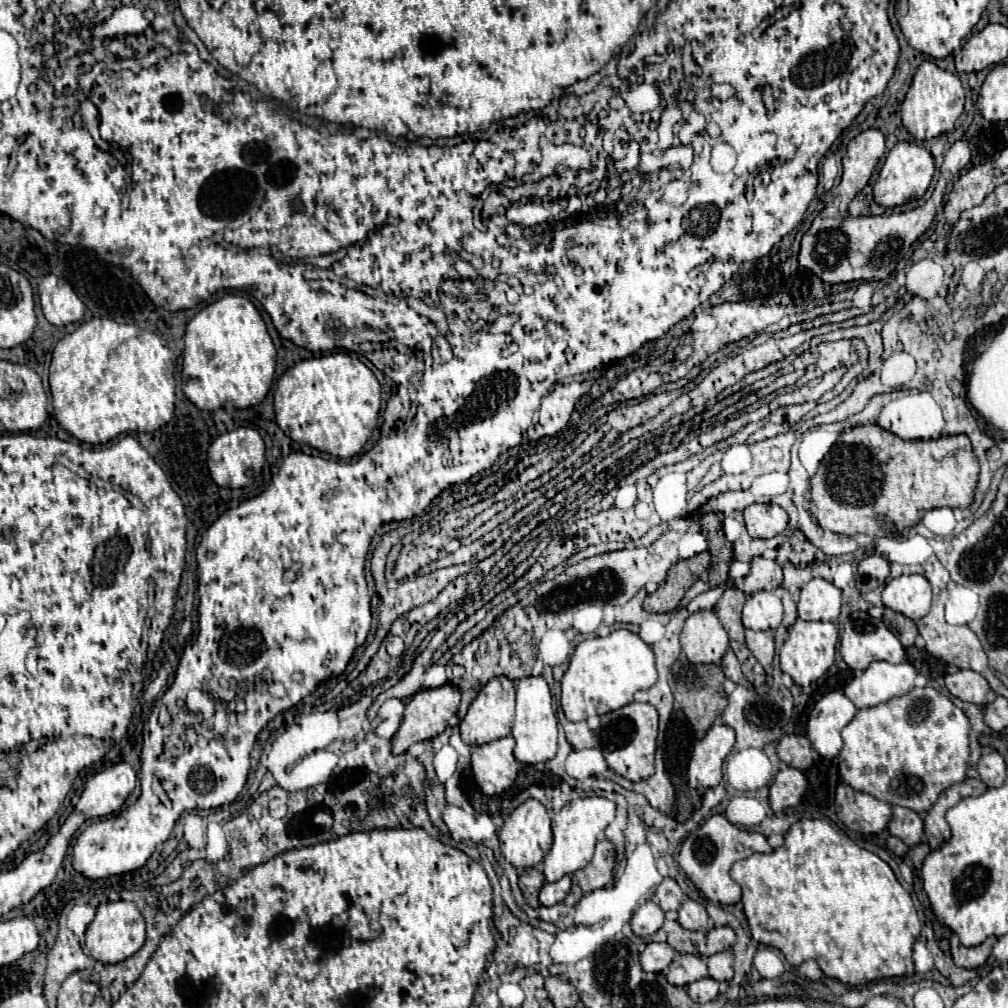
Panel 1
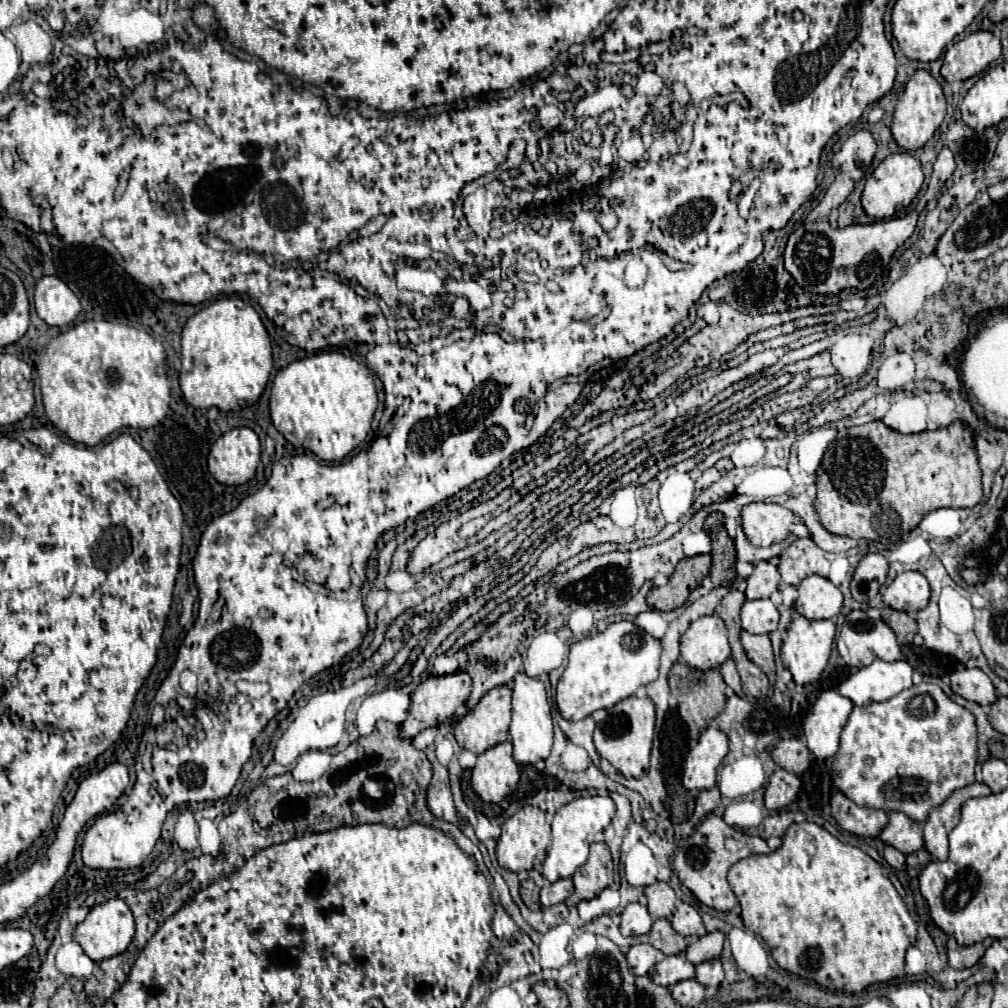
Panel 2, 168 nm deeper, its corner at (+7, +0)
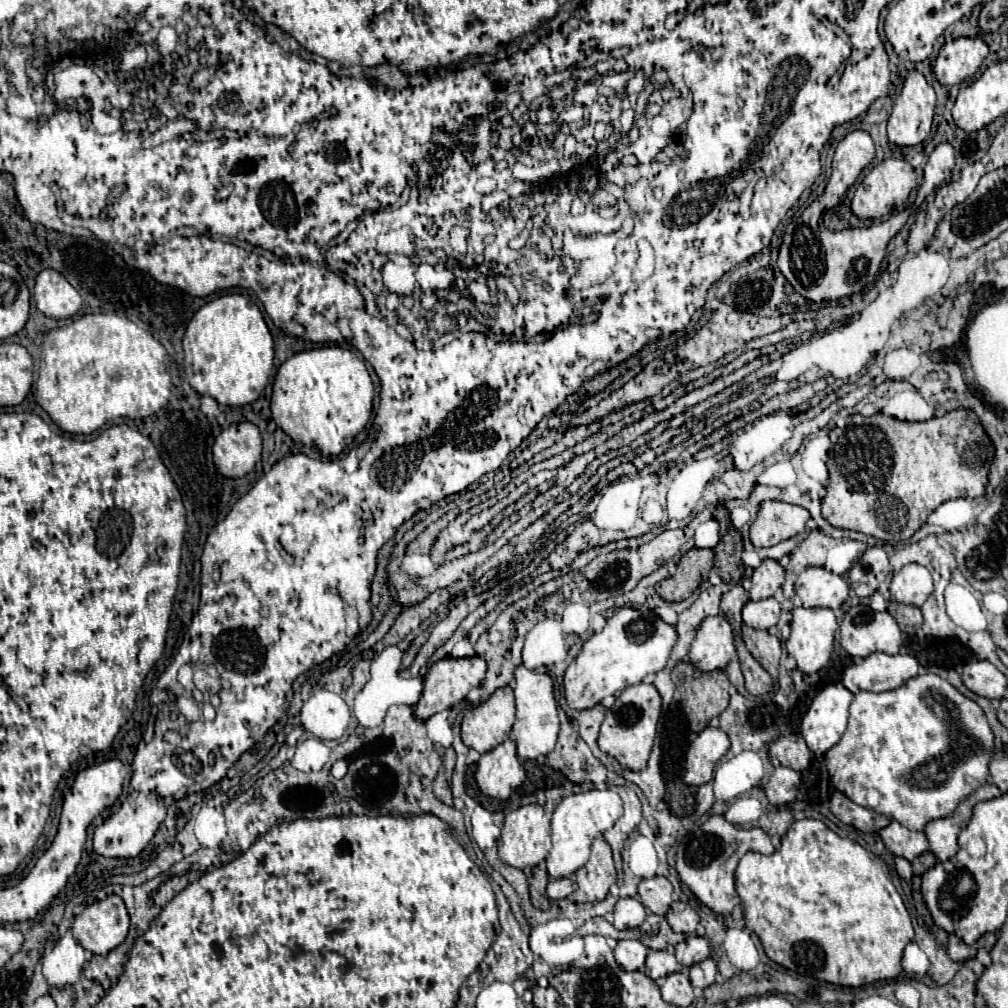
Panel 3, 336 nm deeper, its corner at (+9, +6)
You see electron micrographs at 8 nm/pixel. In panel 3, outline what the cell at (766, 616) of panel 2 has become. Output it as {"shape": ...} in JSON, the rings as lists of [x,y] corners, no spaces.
{"shape":[[[775,597],[763,601],[747,601],[743,607],[743,623],[753,629],[769,629],[777,625],[781,615],[781,605]]]}

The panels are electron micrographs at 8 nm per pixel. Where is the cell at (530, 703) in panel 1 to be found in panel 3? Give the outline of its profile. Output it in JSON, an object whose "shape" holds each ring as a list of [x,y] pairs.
{"shape":[[[519,665],[515,669],[515,699],[517,699],[517,721],[513,725],[513,739],[517,743],[517,755],[521,759],[537,759],[553,751],[559,733],[557,701],[553,695],[553,679],[547,673],[535,673]]]}

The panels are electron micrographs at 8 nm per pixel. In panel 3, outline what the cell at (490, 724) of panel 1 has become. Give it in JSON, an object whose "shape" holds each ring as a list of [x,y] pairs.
{"shape":[[[511,687],[497,689],[485,703],[465,713],[461,737],[467,747],[487,753],[509,739],[515,723],[515,697]]]}

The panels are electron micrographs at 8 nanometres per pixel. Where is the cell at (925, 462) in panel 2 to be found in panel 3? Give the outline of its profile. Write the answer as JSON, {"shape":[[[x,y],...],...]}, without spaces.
{"shape":[[[955,409],[927,421],[899,421],[885,413],[875,413],[871,417],[855,413],[847,417],[847,425],[837,441],[835,429],[831,429],[829,437],[829,485],[823,497],[823,517],[833,527],[861,531],[883,541],[909,539],[927,517],[949,499],[983,495],[991,459],[995,457],[995,447],[991,439],[985,437],[985,429],[971,409]]]}

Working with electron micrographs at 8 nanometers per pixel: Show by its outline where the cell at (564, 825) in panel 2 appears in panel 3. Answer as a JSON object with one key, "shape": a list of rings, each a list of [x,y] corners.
{"shape":[[[587,791],[579,795],[565,797],[551,819],[551,833],[553,833],[553,849],[547,857],[547,871],[549,877],[569,877],[579,867],[583,867],[589,859],[589,847],[593,839],[615,825],[615,821],[623,815],[623,801],[617,793],[605,791]]]}

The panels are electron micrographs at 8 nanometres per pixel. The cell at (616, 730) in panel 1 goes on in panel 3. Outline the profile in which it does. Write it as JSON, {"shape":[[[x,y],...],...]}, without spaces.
{"shape":[[[639,683],[639,685],[627,687],[617,695],[615,705],[605,715],[605,721],[599,733],[599,749],[615,757],[621,763],[621,767],[627,767],[631,771],[641,771],[647,765],[647,759],[653,747],[659,715],[661,715],[661,697],[655,685]]]}

